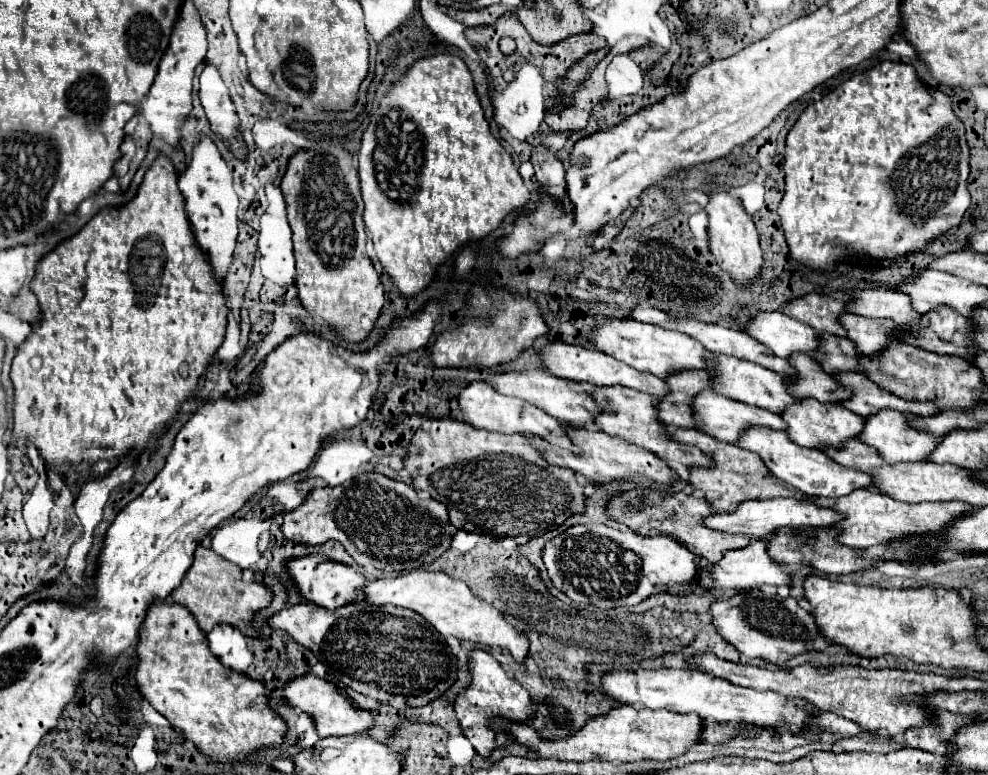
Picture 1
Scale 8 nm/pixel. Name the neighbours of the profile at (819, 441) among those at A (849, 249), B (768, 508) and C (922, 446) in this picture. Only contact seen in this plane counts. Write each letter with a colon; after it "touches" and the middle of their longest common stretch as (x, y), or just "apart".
A: apart
B: apart
C: touches (861, 428)

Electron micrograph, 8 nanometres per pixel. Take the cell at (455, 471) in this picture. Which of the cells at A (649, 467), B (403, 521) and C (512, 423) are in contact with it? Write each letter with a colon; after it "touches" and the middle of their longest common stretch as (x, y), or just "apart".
A: touches (545, 459)
B: touches (437, 501)
C: touches (491, 430)

